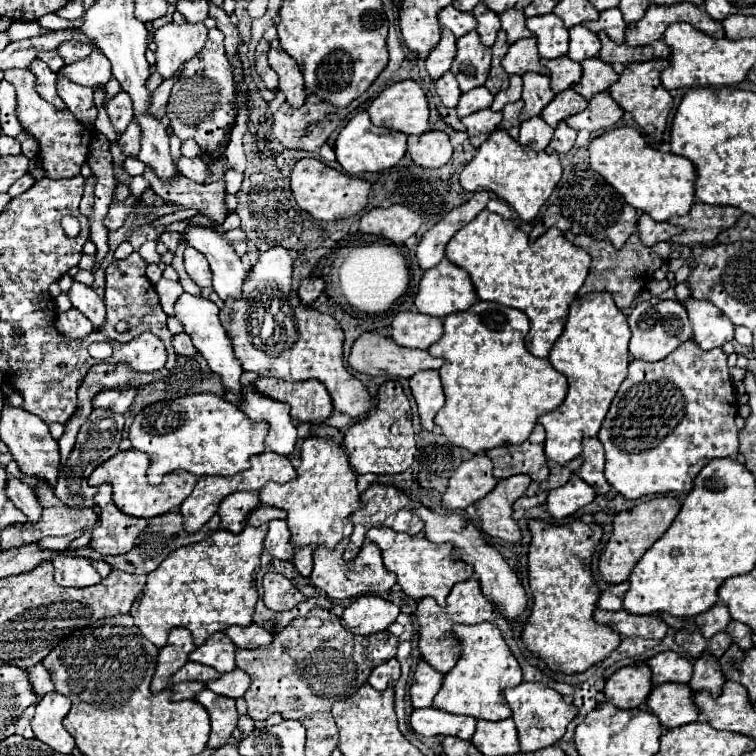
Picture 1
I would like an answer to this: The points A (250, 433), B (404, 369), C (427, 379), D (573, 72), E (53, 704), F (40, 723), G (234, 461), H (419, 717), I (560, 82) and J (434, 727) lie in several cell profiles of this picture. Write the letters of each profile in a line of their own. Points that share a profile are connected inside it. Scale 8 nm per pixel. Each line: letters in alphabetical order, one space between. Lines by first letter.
A G
B
C
D I
E F
H J

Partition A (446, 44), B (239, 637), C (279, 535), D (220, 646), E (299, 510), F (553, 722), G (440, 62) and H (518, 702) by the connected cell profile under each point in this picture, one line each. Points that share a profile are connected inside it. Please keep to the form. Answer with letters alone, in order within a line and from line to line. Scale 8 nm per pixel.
A G
B
C
D
E
F H

